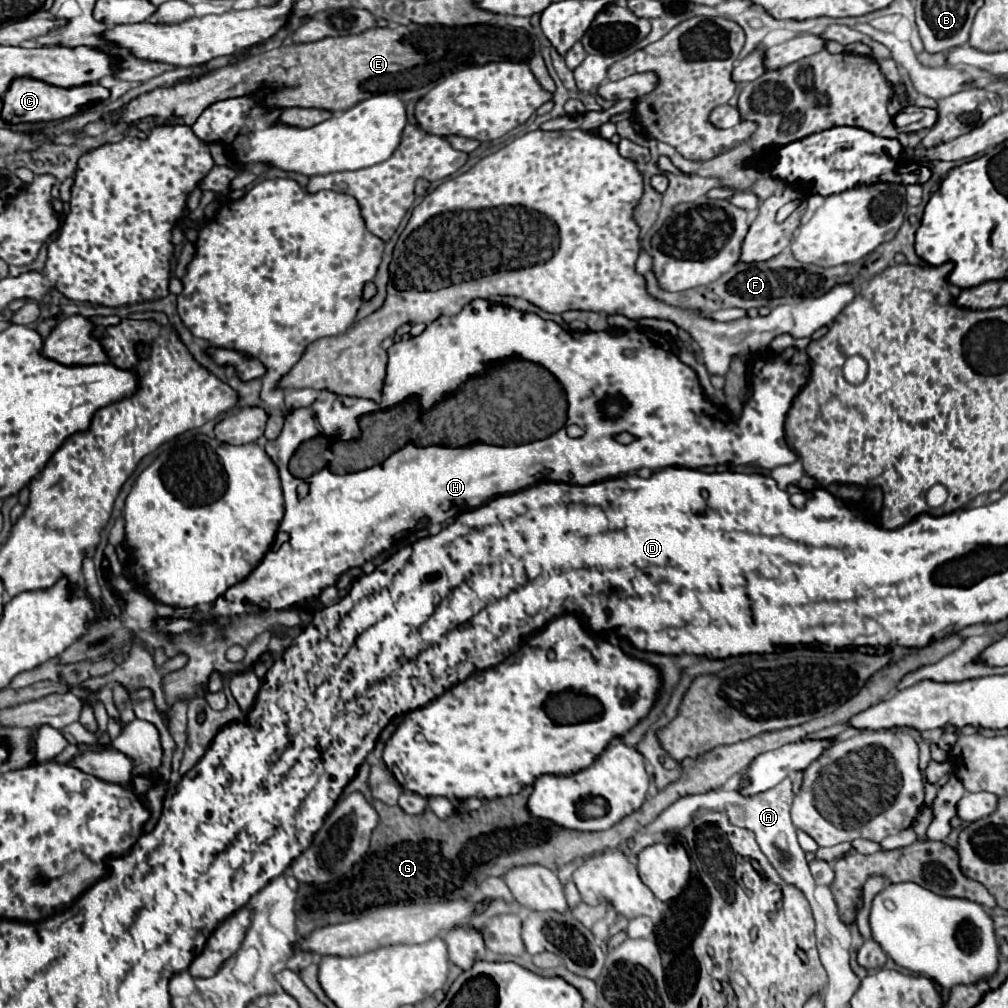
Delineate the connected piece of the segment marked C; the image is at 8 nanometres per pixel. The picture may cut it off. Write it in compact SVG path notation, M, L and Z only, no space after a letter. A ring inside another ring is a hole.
M17 78L9 84L7 92L3 94L3 120L7 124L19 124L19 122L51 122L51 120L63 120L69 116L79 114L85 106L93 102L101 102L110 96L108 89L103 86L73 86L73 88L57 88L51 84L45 84L41 80L33 78Z

